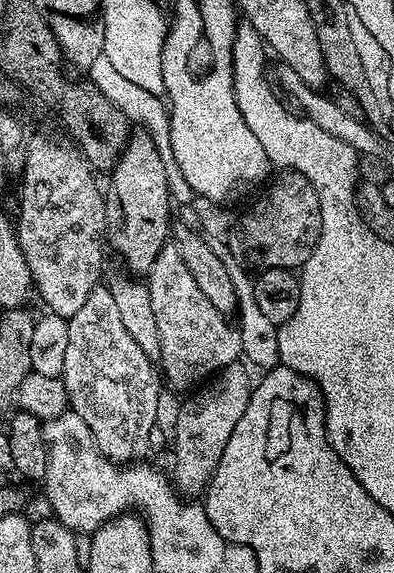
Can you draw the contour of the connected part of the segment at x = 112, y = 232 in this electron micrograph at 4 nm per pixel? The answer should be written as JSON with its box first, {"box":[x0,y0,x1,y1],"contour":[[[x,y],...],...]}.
{"box":[104,131,170,275],"contour":[[[145,131],[130,132],[129,141],[108,174],[109,193],[107,189],[104,194],[107,241],[113,244],[130,274],[148,275],[170,236],[168,173],[151,135]]]}

